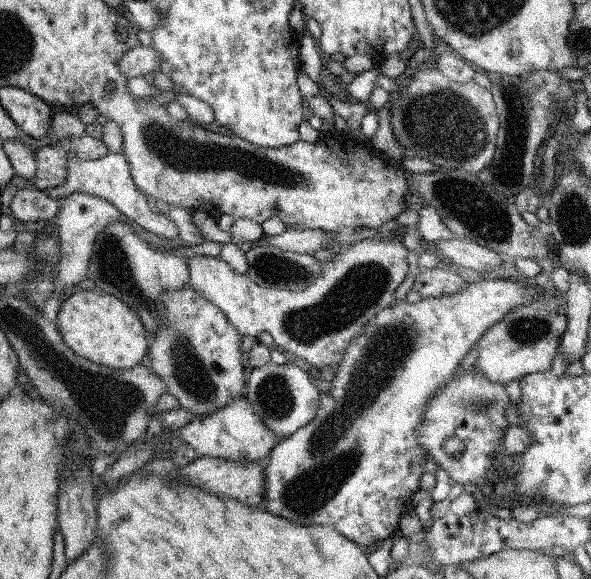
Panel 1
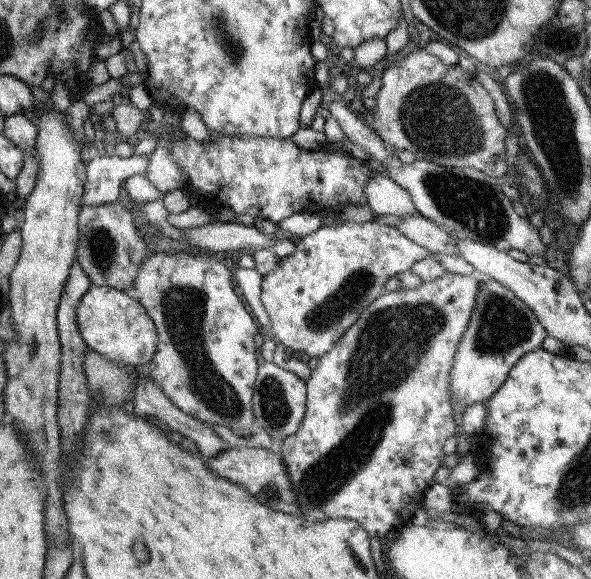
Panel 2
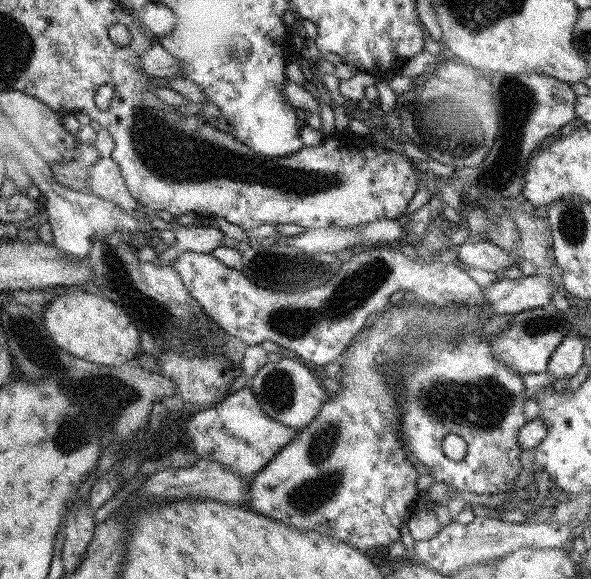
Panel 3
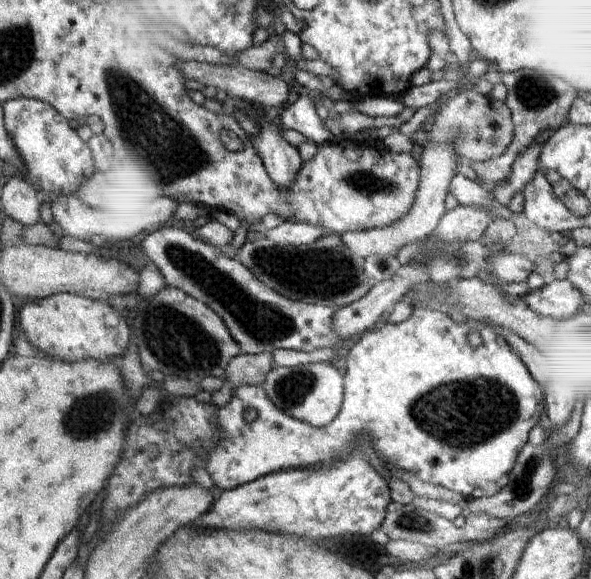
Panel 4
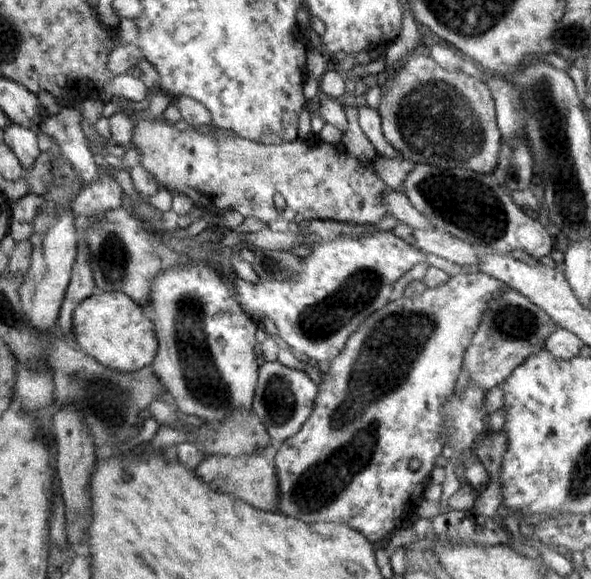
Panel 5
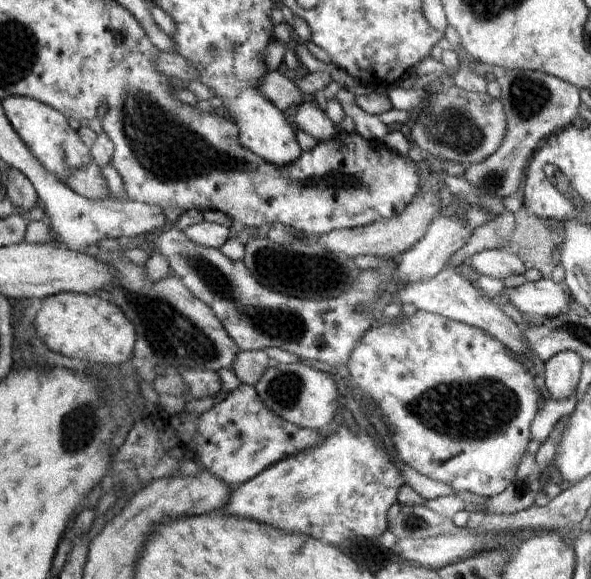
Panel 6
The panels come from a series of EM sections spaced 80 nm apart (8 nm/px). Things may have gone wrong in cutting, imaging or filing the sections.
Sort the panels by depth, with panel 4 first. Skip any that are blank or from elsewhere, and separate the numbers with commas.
4, 6, 3, 1, 5, 2

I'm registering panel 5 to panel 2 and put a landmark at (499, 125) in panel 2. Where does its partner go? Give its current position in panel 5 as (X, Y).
(497, 122)

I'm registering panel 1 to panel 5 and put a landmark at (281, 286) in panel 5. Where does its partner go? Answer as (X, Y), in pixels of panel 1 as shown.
(277, 287)

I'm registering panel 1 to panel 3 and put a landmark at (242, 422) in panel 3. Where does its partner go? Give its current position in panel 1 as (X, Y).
(241, 423)

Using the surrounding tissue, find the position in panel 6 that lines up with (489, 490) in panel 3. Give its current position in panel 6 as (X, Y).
(486, 488)

